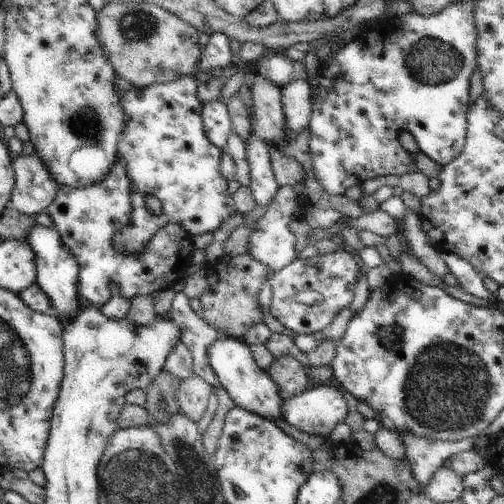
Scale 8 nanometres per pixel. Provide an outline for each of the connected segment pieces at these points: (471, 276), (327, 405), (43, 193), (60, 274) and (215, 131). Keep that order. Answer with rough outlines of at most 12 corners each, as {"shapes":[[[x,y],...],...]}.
{"shapes":[[[441,252],[460,286],[468,294],[495,301],[482,276],[456,253]],[[333,382],[288,399],[281,418],[328,438],[346,418],[344,394]],[[36,153],[13,158],[10,207],[36,216],[52,204],[58,183]],[[37,224],[36,283],[60,322],[77,317],[79,266],[57,229]],[[221,98],[203,105],[208,140],[226,151],[232,119]]]}

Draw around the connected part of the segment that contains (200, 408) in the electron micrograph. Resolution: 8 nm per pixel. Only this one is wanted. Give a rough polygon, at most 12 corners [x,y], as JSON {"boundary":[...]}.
{"boundary":[[196,374],[176,392],[179,410],[197,424],[213,386]]}

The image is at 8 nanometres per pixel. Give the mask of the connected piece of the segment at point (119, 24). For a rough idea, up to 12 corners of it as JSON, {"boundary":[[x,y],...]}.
{"boundary":[[112,1],[98,40],[135,87],[194,74],[200,32],[161,6]]}

